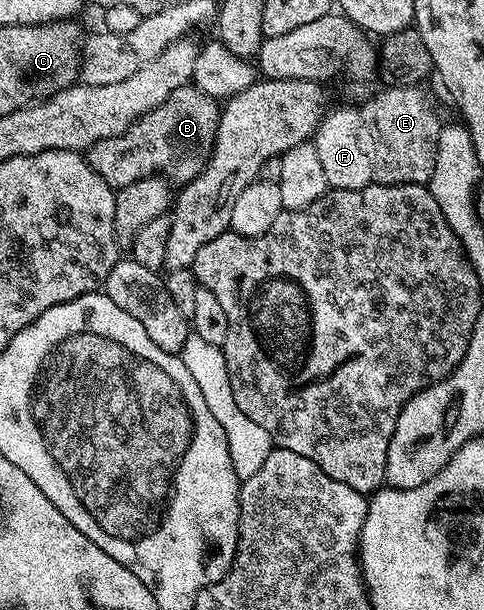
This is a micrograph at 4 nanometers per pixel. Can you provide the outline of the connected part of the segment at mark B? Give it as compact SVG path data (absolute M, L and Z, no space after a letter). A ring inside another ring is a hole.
M189 83L175 89L158 107L154 107L146 115L116 137L102 139L86 150L86 160L113 190L126 187L143 177L163 175L173 186L183 187L193 181L201 171L208 166L208 159L212 156L212 144L216 138L216 128L220 122L221 106L217 98L206 95L201 89Z

